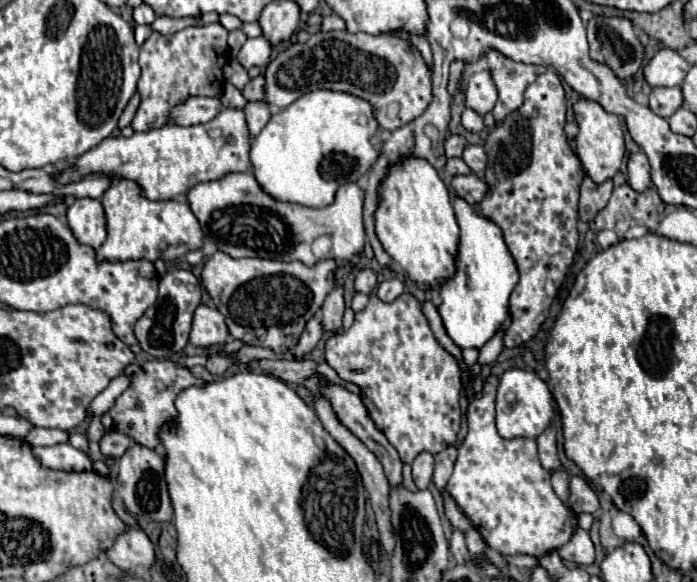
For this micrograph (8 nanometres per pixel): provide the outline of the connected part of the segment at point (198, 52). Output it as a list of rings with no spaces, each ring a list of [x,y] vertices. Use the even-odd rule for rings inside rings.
[[[211,23],[205,27],[187,27],[175,35],[161,35],[153,33],[143,45],[141,45],[141,55],[139,55],[139,65],[141,65],[141,77],[137,91],[141,95],[141,105],[137,109],[137,115],[131,123],[135,131],[151,131],[159,129],[165,123],[171,121],[171,109],[185,103],[193,95],[209,95],[217,97],[221,93],[221,83],[223,83],[223,67],[227,65],[227,29],[221,23]]]

